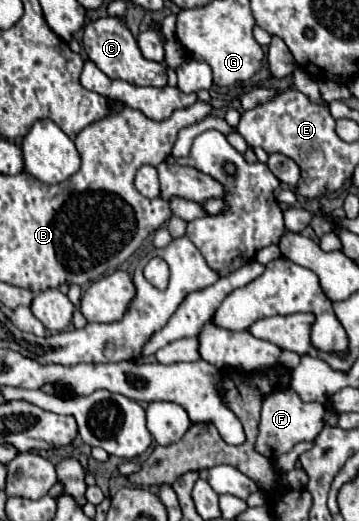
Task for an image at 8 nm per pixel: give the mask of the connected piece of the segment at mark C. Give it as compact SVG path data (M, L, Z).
M99 17L91 21L85 27L83 33L83 47L89 59L109 77L109 79L121 79L131 85L151 85L151 87L163 87L167 85L167 67L157 61L149 61L143 57L135 35L127 27L125 19L121 17Z

